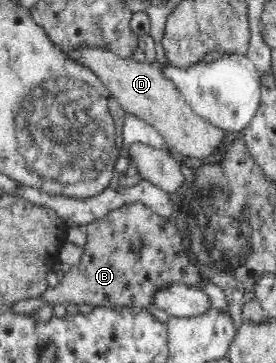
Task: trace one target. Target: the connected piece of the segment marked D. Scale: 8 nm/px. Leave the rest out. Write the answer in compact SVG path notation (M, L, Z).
M89 43L63 51L66 58L88 68L103 82L109 89L109 96L120 108L153 125L164 137L163 143L173 151L188 158L209 157L218 151L218 146L222 144L222 138L227 132L195 114L181 91L159 72L155 63L146 60L137 62L133 57L122 57L105 47Z

